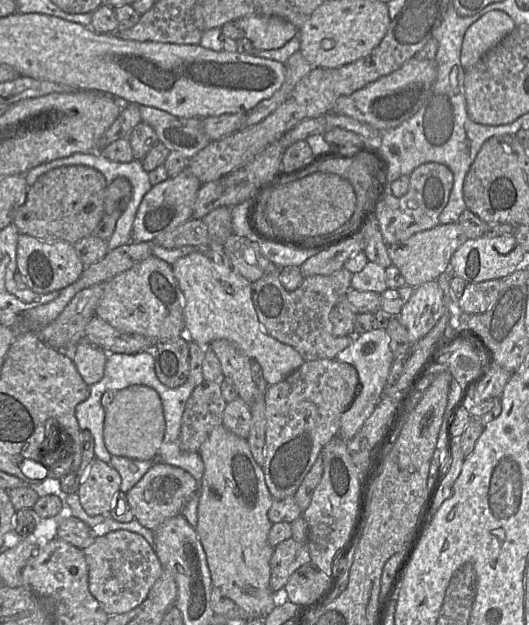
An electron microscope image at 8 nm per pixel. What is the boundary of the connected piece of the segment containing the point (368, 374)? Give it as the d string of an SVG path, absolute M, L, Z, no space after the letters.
M375 328L363 334L355 335L351 344L339 352L336 359L352 365L356 369L360 381L360 390L357 396L343 413L340 420L338 437L350 441L361 430L365 421L384 396L383 390L394 361L394 356L390 349L390 337L386 330Z

